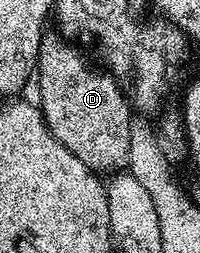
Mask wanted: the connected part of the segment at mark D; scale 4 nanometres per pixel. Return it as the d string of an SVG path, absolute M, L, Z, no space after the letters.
M58 32L44 33L37 67L37 105L53 136L57 136L81 164L96 172L115 172L127 165L133 106L128 95L127 98L123 95L119 87L122 85L102 69L91 70L86 56L75 46L78 45L74 41Z

